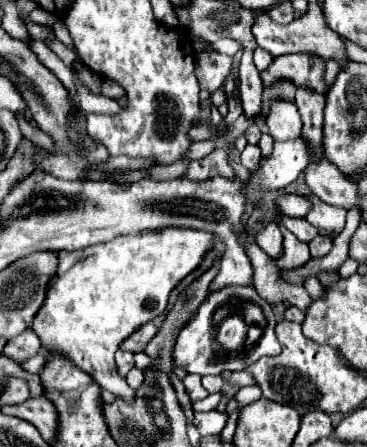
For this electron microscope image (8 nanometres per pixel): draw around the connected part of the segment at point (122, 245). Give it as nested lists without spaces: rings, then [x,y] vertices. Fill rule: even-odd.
[[[163,227],[157,231],[141,231],[135,235],[121,235],[105,243],[97,243],[79,251],[59,251],[59,269],[53,281],[49,283],[45,305],[35,315],[31,329],[41,339],[43,347],[49,353],[63,355],[71,359],[77,367],[89,373],[103,389],[111,391],[115,397],[125,403],[133,403],[135,389],[131,389],[117,373],[115,367],[115,351],[119,345],[141,325],[149,323],[157,315],[161,315],[167,307],[167,299],[171,291],[191,273],[195,271],[205,253],[213,249],[215,237],[207,231],[199,229],[181,229],[181,227]]]

